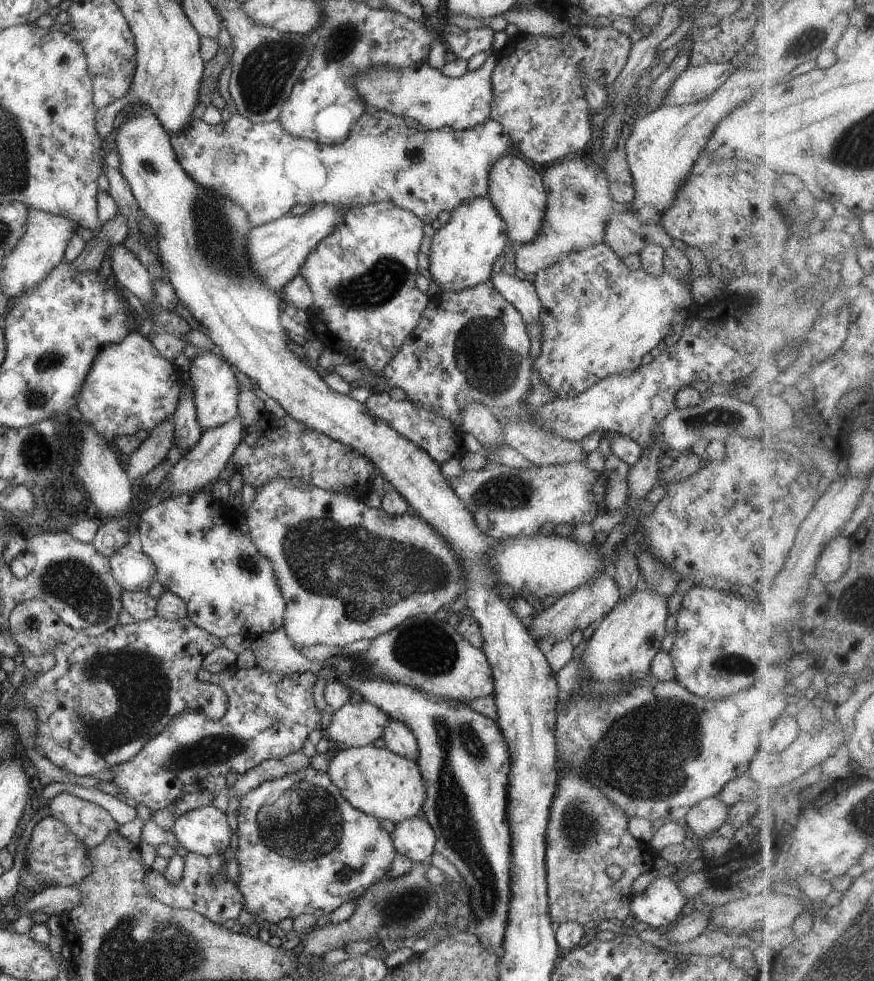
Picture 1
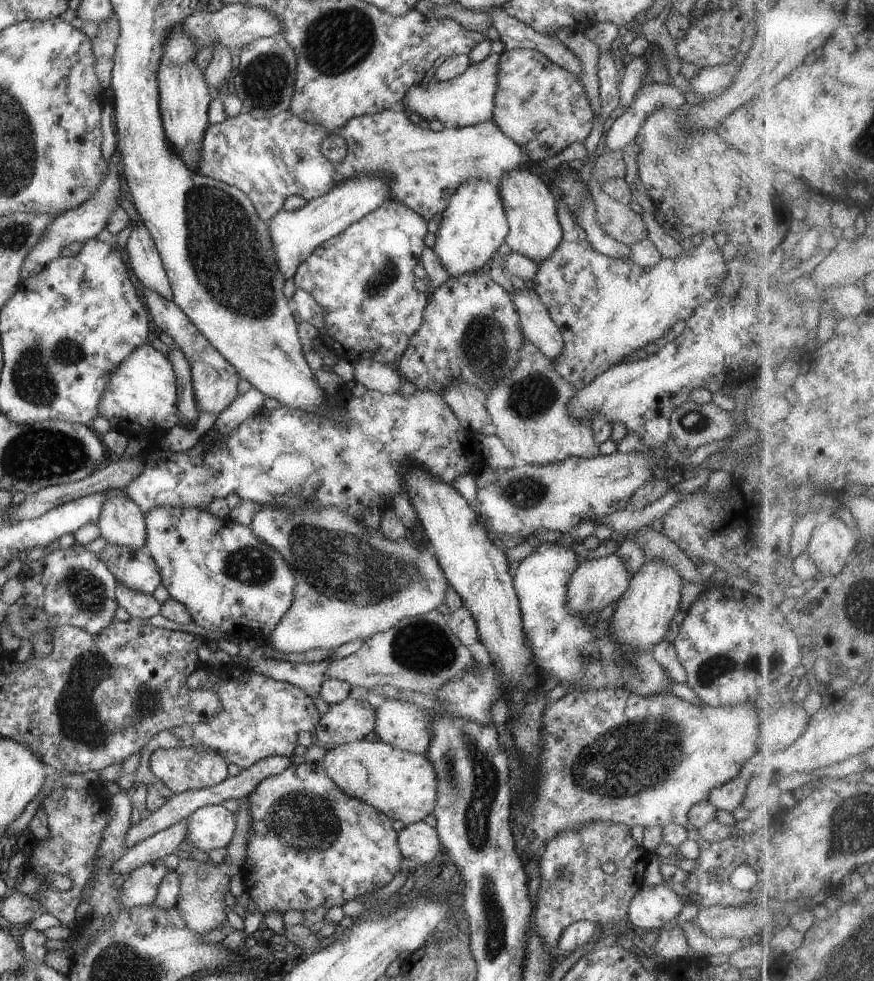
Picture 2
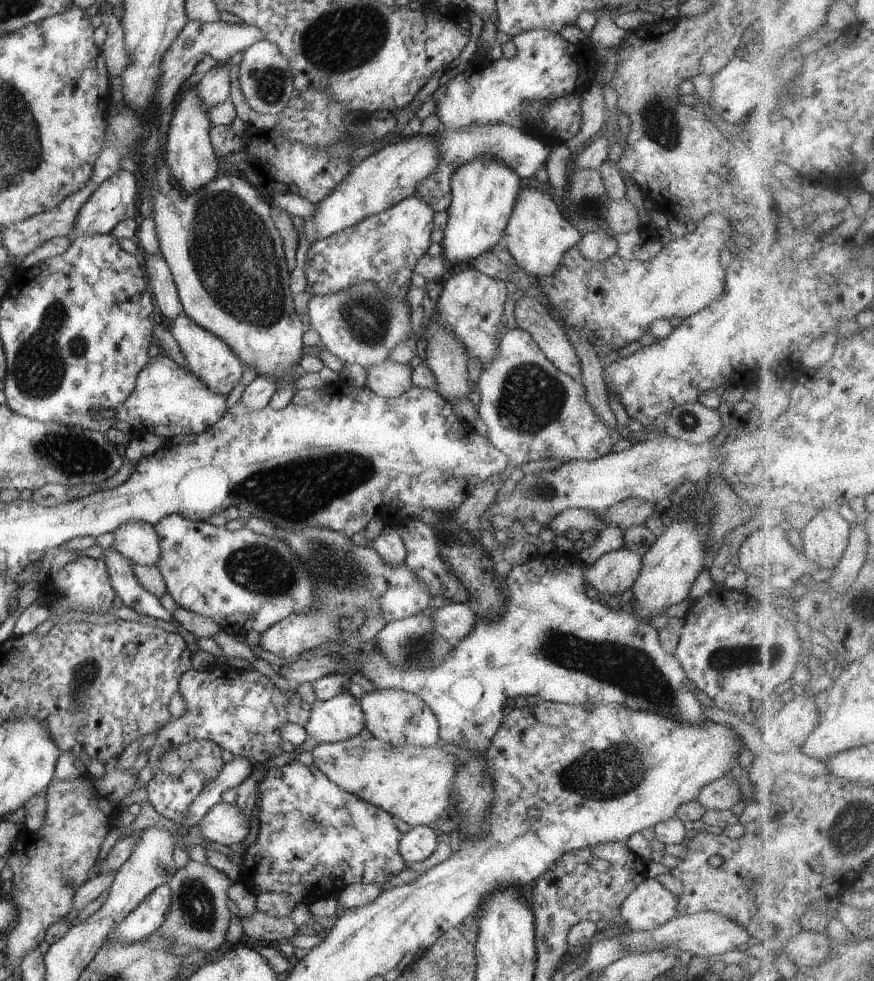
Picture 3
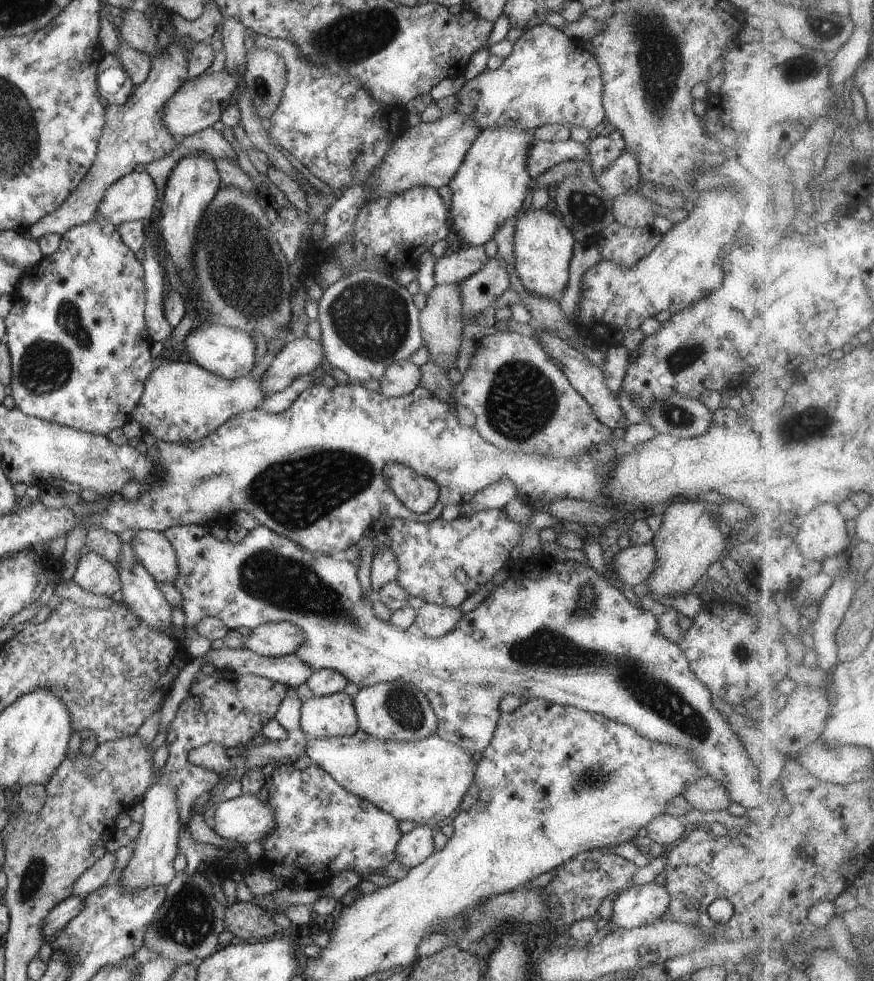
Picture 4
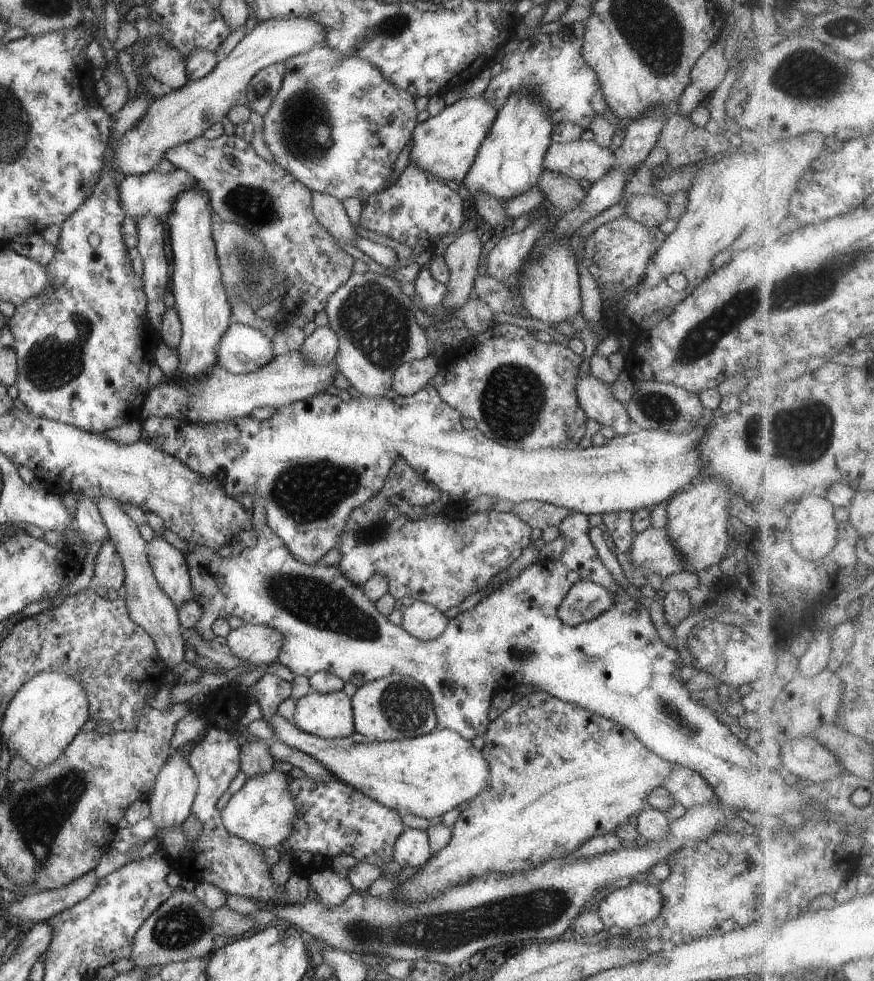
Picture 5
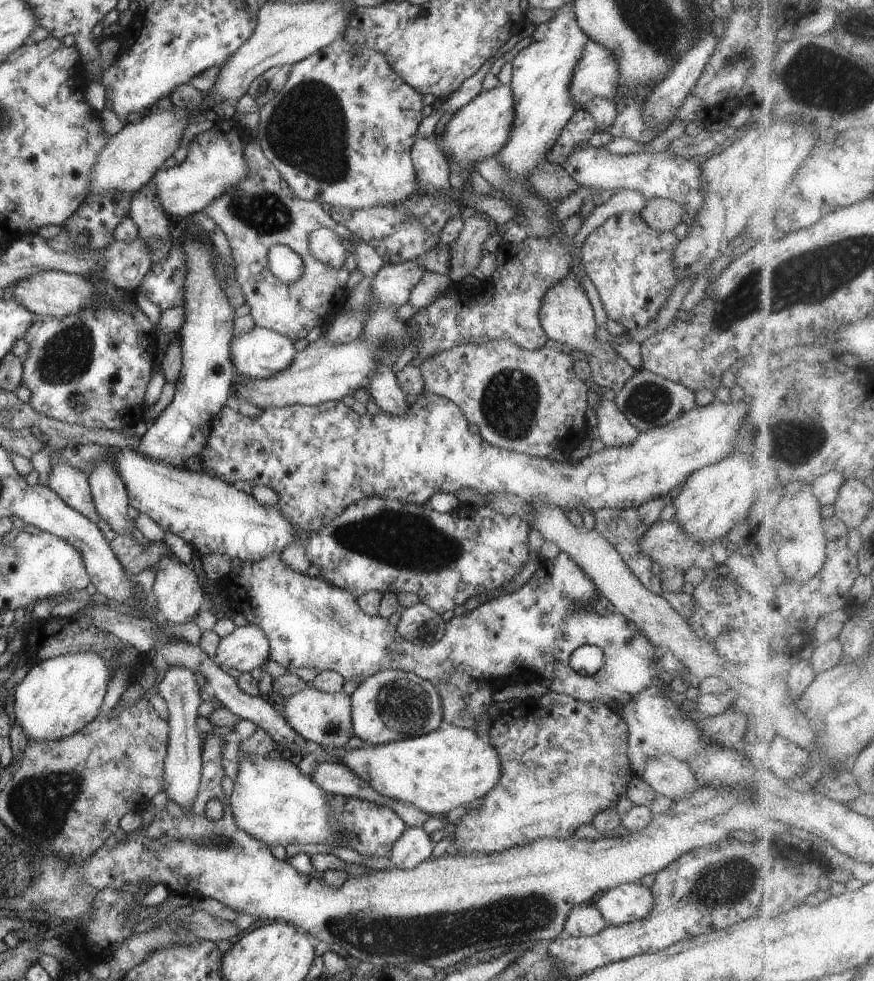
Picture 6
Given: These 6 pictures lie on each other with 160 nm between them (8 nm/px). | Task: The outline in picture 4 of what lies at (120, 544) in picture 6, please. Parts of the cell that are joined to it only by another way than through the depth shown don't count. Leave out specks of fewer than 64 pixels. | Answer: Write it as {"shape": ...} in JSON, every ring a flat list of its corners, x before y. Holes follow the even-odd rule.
{"shape":[[90,552,80,558,72,580,85,591,102,598,112,597,121,590,117,566,102,558,98,552]]}

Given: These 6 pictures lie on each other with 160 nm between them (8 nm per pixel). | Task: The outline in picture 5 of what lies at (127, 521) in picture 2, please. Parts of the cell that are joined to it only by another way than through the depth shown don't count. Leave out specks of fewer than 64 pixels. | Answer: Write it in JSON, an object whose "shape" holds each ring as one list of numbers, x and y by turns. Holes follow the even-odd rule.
{"shape":[[156,537,147,543,147,556,156,581,176,608,194,601,190,570,178,549,168,544,165,538]]}

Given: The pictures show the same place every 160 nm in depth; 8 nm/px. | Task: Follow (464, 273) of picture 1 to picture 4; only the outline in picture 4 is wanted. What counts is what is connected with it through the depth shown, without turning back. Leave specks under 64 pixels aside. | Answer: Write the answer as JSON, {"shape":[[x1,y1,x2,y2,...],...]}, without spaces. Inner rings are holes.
{"shape":[[508,124,486,128,474,140,465,160,462,162,462,166,460,166,459,172,454,176,454,180,447,185,452,192,449,211,451,228,456,230,463,246,483,246,493,239,498,228,506,220,516,219,528,206,531,196,530,190,534,185,532,176,528,174,528,152,530,152,530,146,534,142,536,142,536,138,534,138,532,132,522,130,520,126,508,126]]}

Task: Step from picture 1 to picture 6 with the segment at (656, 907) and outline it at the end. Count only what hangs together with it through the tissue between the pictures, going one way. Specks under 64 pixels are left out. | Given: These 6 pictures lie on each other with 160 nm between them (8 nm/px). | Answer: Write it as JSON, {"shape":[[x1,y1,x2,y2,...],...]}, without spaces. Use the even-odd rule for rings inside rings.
{"shape":[[627,883,608,889,592,902,609,925,623,926,650,915,654,896,641,883]]}

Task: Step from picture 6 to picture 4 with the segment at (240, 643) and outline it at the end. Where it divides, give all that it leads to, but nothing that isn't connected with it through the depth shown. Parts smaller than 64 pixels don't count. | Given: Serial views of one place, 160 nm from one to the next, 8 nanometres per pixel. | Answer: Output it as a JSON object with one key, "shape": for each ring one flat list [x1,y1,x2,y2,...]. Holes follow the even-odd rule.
{"shape":[[290,622,265,623,244,636,244,649,262,657,289,656,296,653,304,636,298,626]]}

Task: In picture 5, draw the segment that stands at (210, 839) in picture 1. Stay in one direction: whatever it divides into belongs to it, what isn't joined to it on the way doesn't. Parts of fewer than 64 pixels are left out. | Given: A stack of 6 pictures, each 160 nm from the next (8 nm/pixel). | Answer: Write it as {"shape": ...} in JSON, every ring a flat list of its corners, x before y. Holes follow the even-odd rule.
{"shape":[[275,767,270,772,247,778,246,783,230,802,220,811,224,828,233,836,238,836,250,844,261,848,279,849,294,832,294,822,298,820,298,804,290,792,287,775]]}

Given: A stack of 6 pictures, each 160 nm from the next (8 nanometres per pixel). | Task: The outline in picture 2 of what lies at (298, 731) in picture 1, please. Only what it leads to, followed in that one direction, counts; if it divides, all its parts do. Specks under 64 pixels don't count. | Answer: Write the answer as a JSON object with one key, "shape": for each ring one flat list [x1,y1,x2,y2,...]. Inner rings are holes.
{"shape":[[199,666,186,680,188,688,191,691,209,691,216,692,218,700,220,700,220,709,211,717,211,720,203,721,202,724,182,724,178,727,170,728,170,730,160,731,153,736,140,751,140,764,137,768,137,778,134,780,134,786,144,784,147,790,147,798,144,811,149,813,158,810,163,804,166,804,174,792,170,790,161,780,149,770,149,760,152,752,156,749,174,749,182,747,192,748,210,748,220,754,228,764,234,763,240,769,248,768,255,762,271,756,290,756,294,754,298,742,298,734,300,732,313,732,316,724,320,720,321,714,314,706,313,697,306,694,299,686,280,682,273,678,268,678,264,674,258,674,254,670,246,668,234,668,234,666,226,666,226,668,218,668,215,670,204,670]]}

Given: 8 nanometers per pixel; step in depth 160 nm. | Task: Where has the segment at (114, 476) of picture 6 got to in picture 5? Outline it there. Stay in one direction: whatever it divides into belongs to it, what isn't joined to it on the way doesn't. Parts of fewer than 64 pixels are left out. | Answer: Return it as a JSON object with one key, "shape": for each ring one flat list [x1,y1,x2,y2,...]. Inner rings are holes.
{"shape":[[98,496,95,504,108,530,109,542,114,544,114,549,124,564,126,576,122,585,126,586,125,604,130,619,152,638,162,661,166,667,173,670,173,679,169,684,171,685,172,682,179,680,180,673,187,666,185,646,182,642,182,636,180,636,181,625,177,608,156,581,148,561,146,540,140,535,138,524,133,522,132,518,122,509,122,502,112,496]]}

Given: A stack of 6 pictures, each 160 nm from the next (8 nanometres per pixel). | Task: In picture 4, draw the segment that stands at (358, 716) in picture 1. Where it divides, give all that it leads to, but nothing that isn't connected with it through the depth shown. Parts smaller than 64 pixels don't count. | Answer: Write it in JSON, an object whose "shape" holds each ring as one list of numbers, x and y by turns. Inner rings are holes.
{"shape":[[343,692,308,698,301,704,299,722,311,738,350,737,359,729,353,699]]}

